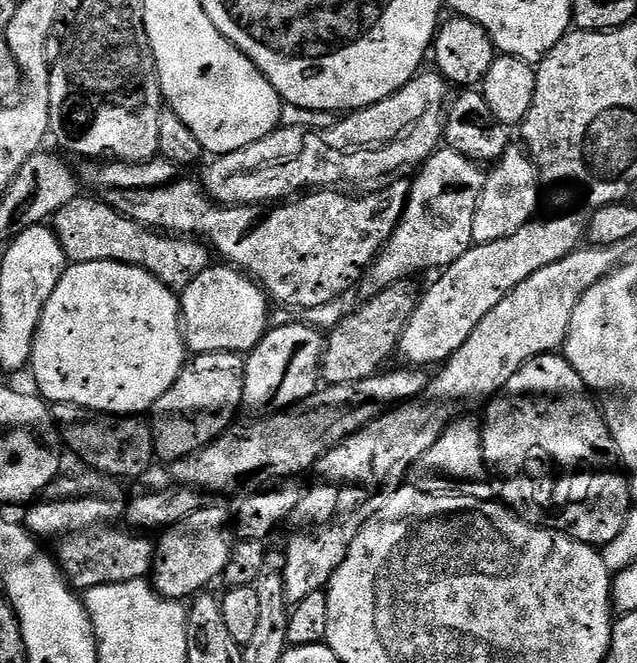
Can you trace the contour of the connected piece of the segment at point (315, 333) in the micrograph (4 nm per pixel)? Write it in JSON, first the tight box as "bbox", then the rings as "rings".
{"bbox":[242,324,326,418],"rings":[[[280,324],[277,326],[269,327],[268,333],[261,338],[258,342],[258,346],[254,346],[254,350],[247,353],[244,362],[244,389],[242,390],[242,408],[246,413],[249,412],[249,417],[263,418],[266,416],[273,416],[275,412],[284,412],[290,406],[294,406],[298,402],[305,400],[307,396],[312,396],[318,391],[318,385],[321,383],[322,377],[320,375],[320,360],[324,356],[324,345],[326,343],[325,333],[319,332],[316,328],[311,328],[308,324]]]}

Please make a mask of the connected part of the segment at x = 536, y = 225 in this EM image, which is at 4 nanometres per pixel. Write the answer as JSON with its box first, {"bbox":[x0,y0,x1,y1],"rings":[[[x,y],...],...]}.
{"bbox":[398,216,586,366],"rings":[[[552,216],[549,220],[533,218],[526,226],[522,226],[514,234],[506,238],[498,238],[498,242],[473,244],[450,267],[443,269],[440,276],[421,295],[416,304],[414,314],[406,322],[406,328],[400,335],[398,356],[408,366],[443,365],[474,334],[474,326],[514,290],[530,274],[542,270],[542,266],[550,266],[550,262],[558,262],[558,258],[566,258],[566,254],[581,247],[586,236],[586,224],[576,216]]]}

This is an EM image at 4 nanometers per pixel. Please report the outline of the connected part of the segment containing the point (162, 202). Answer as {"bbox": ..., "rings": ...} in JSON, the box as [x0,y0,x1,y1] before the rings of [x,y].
{"bbox":[102,178,409,308],"rings":[[[177,178],[171,184],[166,186],[158,186],[157,188],[143,188],[142,190],[120,190],[118,188],[109,188],[103,193],[102,199],[104,203],[109,204],[114,211],[122,214],[126,218],[130,218],[134,222],[138,222],[144,228],[150,228],[165,234],[179,236],[181,238],[195,238],[208,245],[213,253],[216,252],[221,256],[221,261],[227,262],[231,267],[241,271],[246,276],[252,277],[257,281],[261,288],[264,289],[269,301],[273,305],[285,304],[288,308],[324,308],[327,304],[335,302],[339,296],[344,296],[348,291],[355,289],[359,285],[360,280],[364,277],[364,271],[371,266],[376,255],[384,249],[384,244],[394,234],[394,230],[398,226],[398,222],[404,213],[404,207],[408,201],[409,181],[393,179],[389,186],[388,192],[368,192],[365,196],[347,196],[344,190],[312,190],[307,194],[297,195],[295,198],[289,199],[287,202],[277,203],[275,206],[269,207],[268,212],[263,216],[261,209],[256,206],[225,206],[217,204],[216,201],[209,198],[208,193],[204,191],[199,183],[196,184],[192,180],[183,180]]]}

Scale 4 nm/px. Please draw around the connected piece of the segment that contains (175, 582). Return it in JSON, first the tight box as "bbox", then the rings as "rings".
{"bbox":[150,506,234,601],"rings":[[[220,506],[200,508],[182,522],[173,524],[171,529],[154,548],[150,583],[156,593],[168,600],[187,601],[203,593],[207,584],[219,581],[224,575],[224,567],[232,553],[234,543],[230,531],[230,512]]]}

